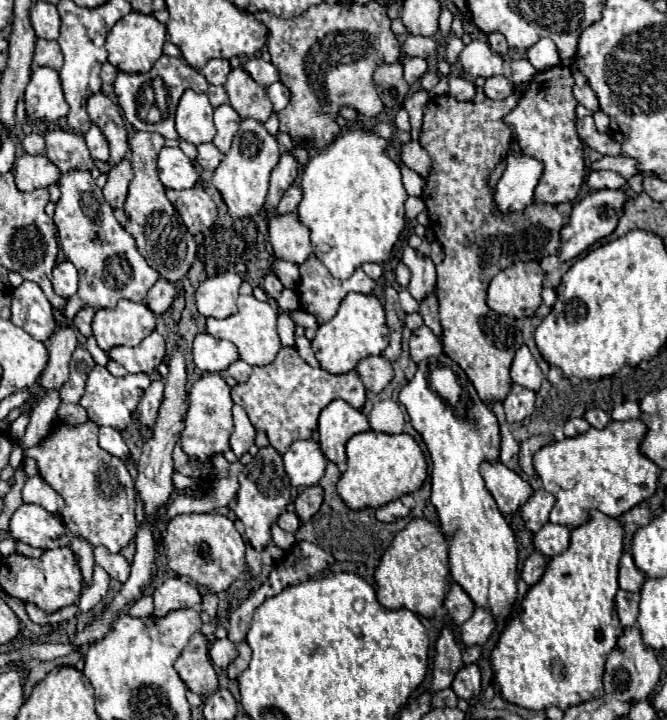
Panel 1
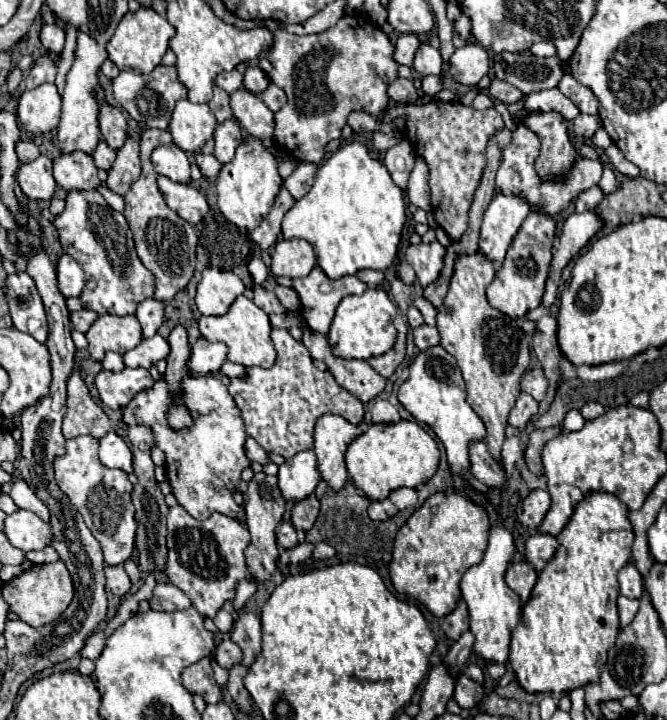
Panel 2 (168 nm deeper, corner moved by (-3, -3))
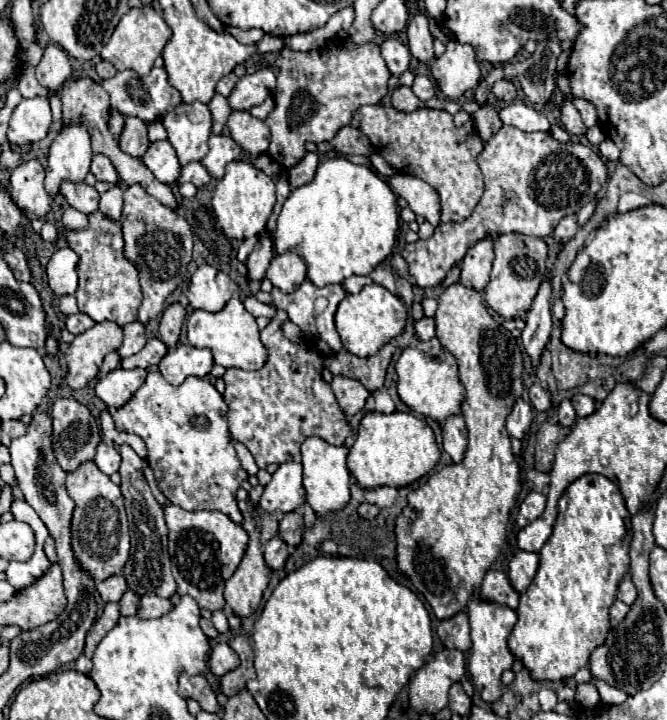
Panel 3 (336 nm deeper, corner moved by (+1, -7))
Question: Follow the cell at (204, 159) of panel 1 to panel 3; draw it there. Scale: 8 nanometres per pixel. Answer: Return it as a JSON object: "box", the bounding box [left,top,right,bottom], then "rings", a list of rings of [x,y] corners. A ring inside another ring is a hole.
{"box":[180,163,210,187],"rings":[[[188,163],[182,167],[182,173],[180,173],[180,183],[194,183],[196,187],[204,187],[210,183],[210,175],[206,171],[206,167],[202,163]]]}

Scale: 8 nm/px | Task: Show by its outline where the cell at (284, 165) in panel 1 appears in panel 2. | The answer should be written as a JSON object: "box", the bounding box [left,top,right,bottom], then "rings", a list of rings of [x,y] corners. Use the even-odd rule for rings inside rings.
{"box":[250,189,294,251],"rings":[[[280,189],[280,195],[276,197],[276,203],[274,207],[270,209],[268,217],[250,233],[252,241],[262,249],[262,251],[268,251],[270,247],[276,245],[278,241],[278,235],[280,235],[280,223],[282,223],[282,217],[286,215],[286,211],[292,207],[294,199],[290,195],[288,189]]]}

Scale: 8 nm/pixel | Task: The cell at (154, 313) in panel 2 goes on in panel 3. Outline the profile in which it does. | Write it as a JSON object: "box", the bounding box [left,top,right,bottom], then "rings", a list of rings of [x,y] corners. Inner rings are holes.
{"box":[118,319,148,357],"rings":[[[136,319],[136,321],[132,321],[132,323],[128,323],[124,327],[124,343],[118,349],[118,355],[120,357],[134,355],[134,353],[138,353],[144,347],[146,341],[148,341],[148,337],[146,337],[146,325]]]}

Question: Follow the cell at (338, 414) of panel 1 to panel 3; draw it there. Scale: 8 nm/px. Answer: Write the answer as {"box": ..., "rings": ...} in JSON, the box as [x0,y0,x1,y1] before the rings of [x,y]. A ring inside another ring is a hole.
{"box":[302,437,350,515],"rings":[[[308,437],[302,443],[302,467],[304,467],[304,489],[306,489],[306,501],[312,505],[316,515],[324,515],[328,511],[338,511],[350,501],[350,473],[346,467],[346,445],[330,445],[324,443],[320,437]]]}

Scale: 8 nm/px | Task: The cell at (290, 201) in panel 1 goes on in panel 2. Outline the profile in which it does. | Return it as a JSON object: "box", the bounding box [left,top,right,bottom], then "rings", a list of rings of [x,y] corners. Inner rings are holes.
{"box":[284,161,318,199],"rings":[[[302,161],[294,169],[294,173],[284,181],[284,187],[292,193],[294,199],[302,199],[310,191],[310,187],[312,187],[312,183],[316,179],[316,171],[318,171],[316,163]]]}

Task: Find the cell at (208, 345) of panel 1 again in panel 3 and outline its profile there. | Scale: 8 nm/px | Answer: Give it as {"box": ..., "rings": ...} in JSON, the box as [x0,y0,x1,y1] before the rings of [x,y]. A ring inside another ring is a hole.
{"box":[160,345,214,385],"rings":[[[178,345],[160,361],[160,373],[172,385],[184,383],[186,377],[206,377],[214,365],[212,351],[192,345]]]}

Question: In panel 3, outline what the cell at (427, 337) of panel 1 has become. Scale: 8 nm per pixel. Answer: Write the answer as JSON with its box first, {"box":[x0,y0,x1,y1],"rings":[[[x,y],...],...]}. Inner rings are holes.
{"box":[414,317,434,341],"rings":[[[422,317],[416,325],[414,325],[414,331],[416,331],[416,337],[420,341],[428,341],[434,337],[434,319],[428,319],[428,317]]]}

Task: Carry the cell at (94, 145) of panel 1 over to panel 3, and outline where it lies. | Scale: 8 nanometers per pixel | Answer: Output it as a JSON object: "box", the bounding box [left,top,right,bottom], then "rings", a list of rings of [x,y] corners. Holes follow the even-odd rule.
{"box":[90,155,118,185],"rings":[[[94,155],[90,171],[96,175],[98,181],[106,181],[110,185],[116,185],[118,183],[118,173],[116,173],[112,161],[106,155]]]}

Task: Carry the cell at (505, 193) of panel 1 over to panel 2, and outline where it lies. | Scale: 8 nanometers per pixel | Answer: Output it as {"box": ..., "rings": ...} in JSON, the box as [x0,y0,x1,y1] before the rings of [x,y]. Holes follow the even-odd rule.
{"box":[478,193,530,267],"rings":[[[496,193],[484,213],[478,253],[492,261],[494,267],[500,267],[508,251],[508,245],[512,243],[512,237],[516,235],[528,213],[530,207],[520,197]]]}

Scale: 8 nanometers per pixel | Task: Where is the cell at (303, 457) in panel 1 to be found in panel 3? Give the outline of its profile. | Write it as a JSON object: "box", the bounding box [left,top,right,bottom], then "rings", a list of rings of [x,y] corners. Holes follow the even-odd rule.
{"box":[260,463,304,513],"rings":[[[282,463],[272,475],[272,481],[264,487],[260,499],[260,509],[266,513],[274,511],[294,511],[304,503],[304,485],[302,485],[302,463]]]}

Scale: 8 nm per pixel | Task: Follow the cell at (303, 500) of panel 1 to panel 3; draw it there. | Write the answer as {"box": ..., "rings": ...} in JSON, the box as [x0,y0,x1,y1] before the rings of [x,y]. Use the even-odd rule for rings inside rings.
{"box":[280,511,304,545],"rings":[[[290,511],[284,515],[284,519],[280,521],[280,537],[288,543],[288,545],[300,545],[302,541],[302,533],[304,533],[304,517],[298,511]]]}

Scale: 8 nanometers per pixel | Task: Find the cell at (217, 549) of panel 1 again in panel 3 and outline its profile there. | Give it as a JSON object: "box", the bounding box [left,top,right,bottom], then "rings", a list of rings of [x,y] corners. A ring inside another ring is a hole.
{"box":[164,505,248,619],"rings":[[[178,505],[164,509],[168,525],[168,553],[172,559],[172,575],[176,579],[176,595],[190,595],[200,607],[200,615],[210,619],[214,611],[224,607],[224,585],[234,575],[248,545],[248,533],[220,511],[184,511]]]}

